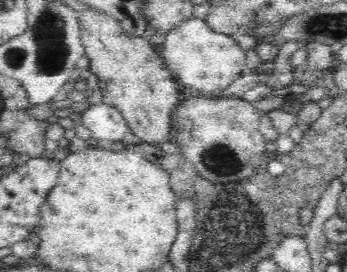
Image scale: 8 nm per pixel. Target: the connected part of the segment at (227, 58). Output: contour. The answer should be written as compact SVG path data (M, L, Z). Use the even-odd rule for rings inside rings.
M191 18L184 21L175 29L168 31L165 40L159 49L160 56L164 61L165 67L170 71L173 79L176 80L181 89L193 89L199 92L202 97L223 98L228 87L241 77L246 68L245 50L242 50L228 34L214 34L206 27L206 21L200 18Z

